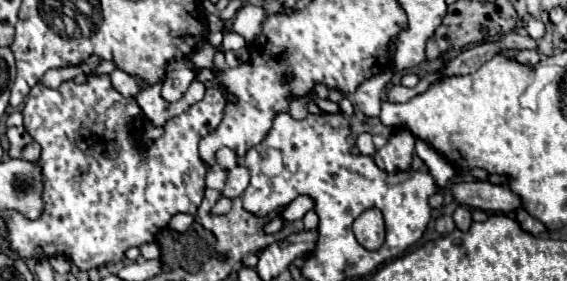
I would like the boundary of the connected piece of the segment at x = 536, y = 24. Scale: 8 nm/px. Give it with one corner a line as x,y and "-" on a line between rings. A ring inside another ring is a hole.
530,19
524,23
524,29
526,33
532,37
532,39
540,39
544,35
544,23
538,21
538,19

